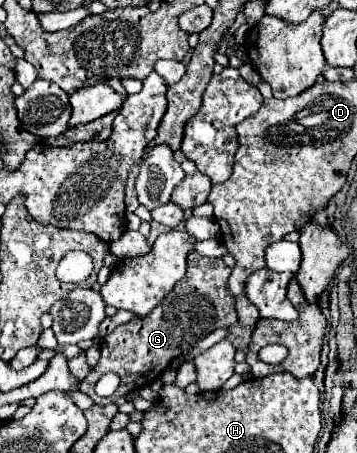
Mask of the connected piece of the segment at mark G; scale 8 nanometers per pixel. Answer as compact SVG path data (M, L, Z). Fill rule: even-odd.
M192 251L188 257L188 273L172 293L164 297L160 305L156 305L146 317L136 317L126 325L118 325L112 333L108 333L100 345L100 361L92 371L84 377L80 391L94 399L98 405L114 403L116 397L124 397L128 391L144 387L164 373L172 359L192 349L200 339L212 333L218 327L238 323L238 315L234 309L234 297L228 289L228 277L232 269L222 259L210 259ZM104 373L116 373L120 377L120 385L114 395L98 397L94 387Z

